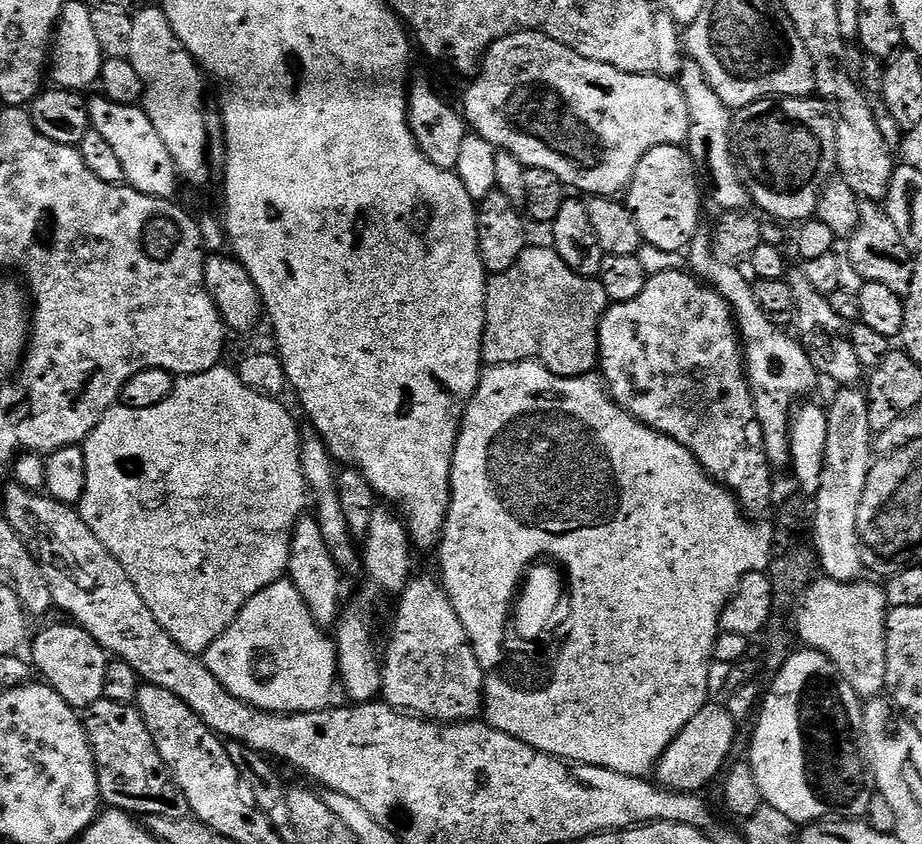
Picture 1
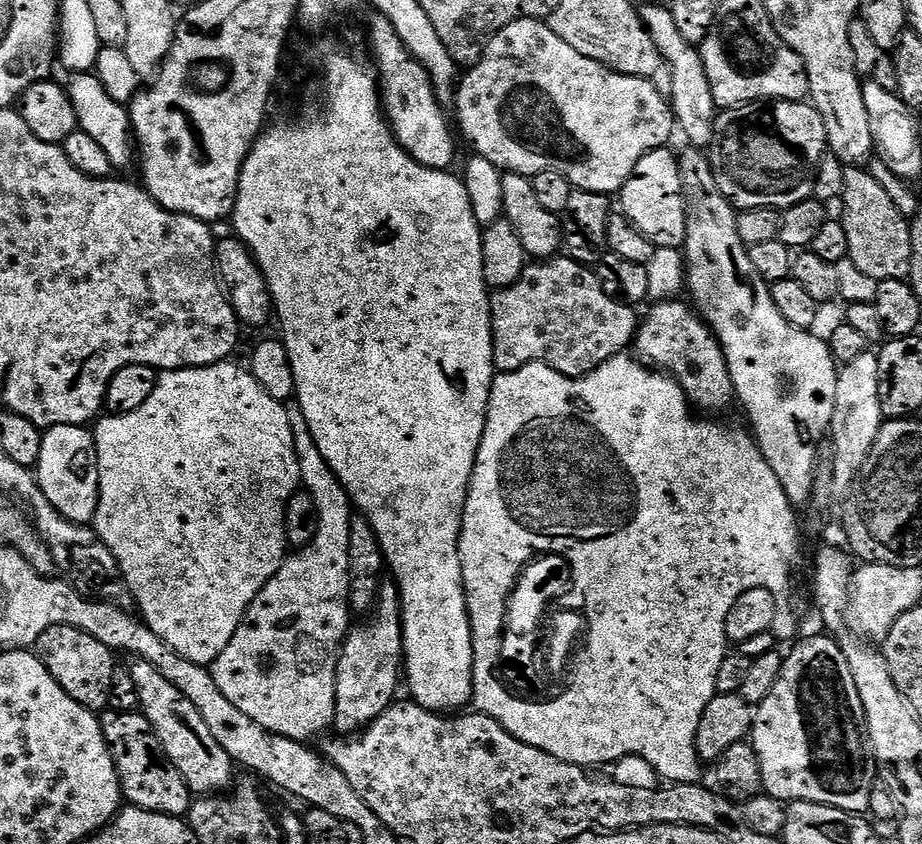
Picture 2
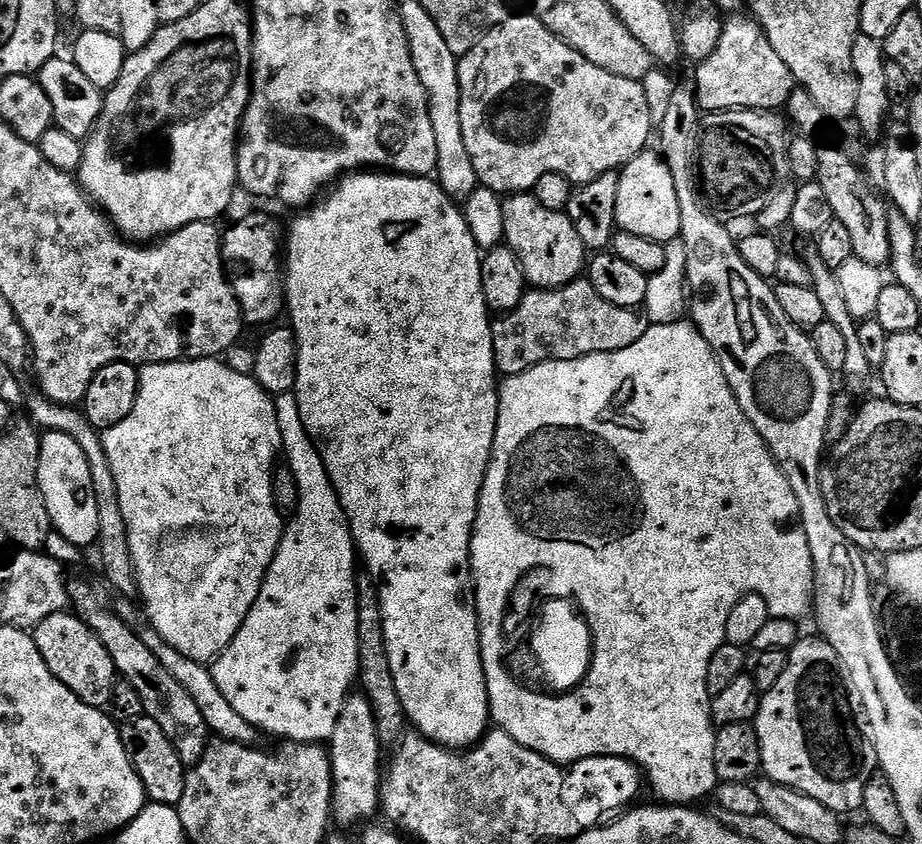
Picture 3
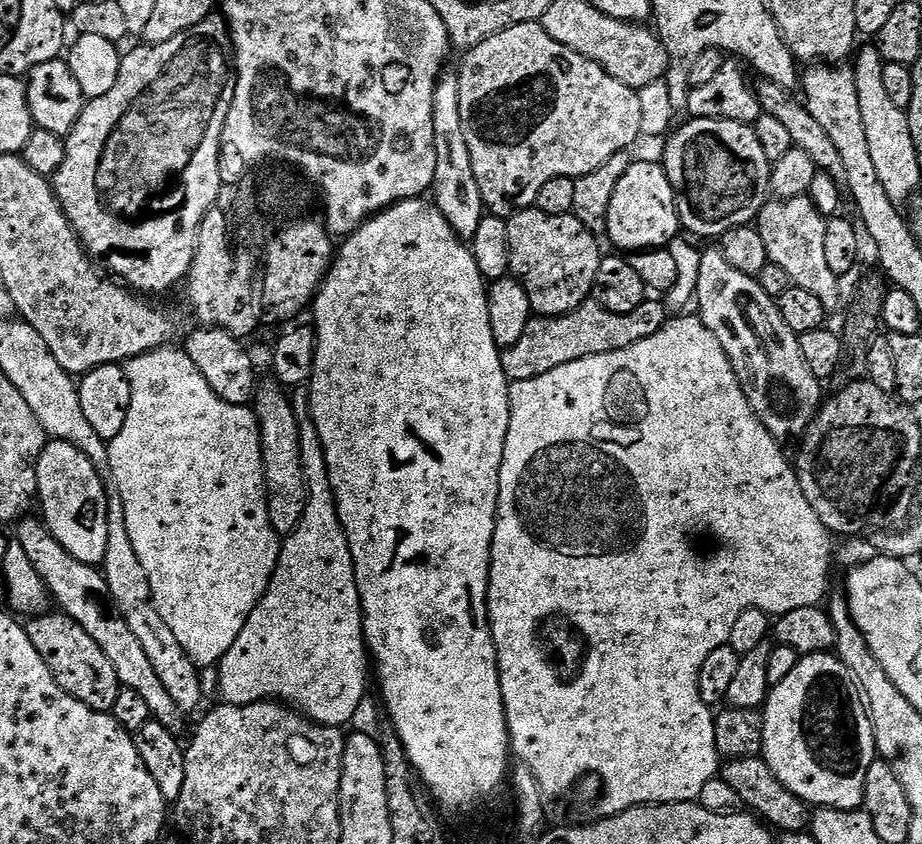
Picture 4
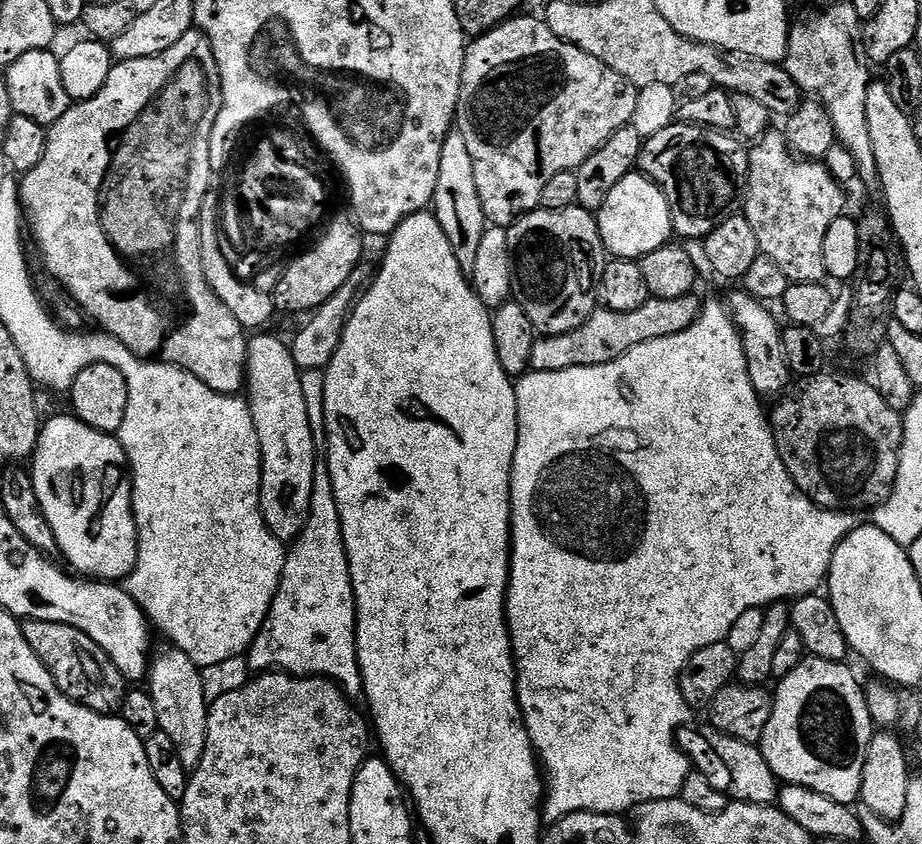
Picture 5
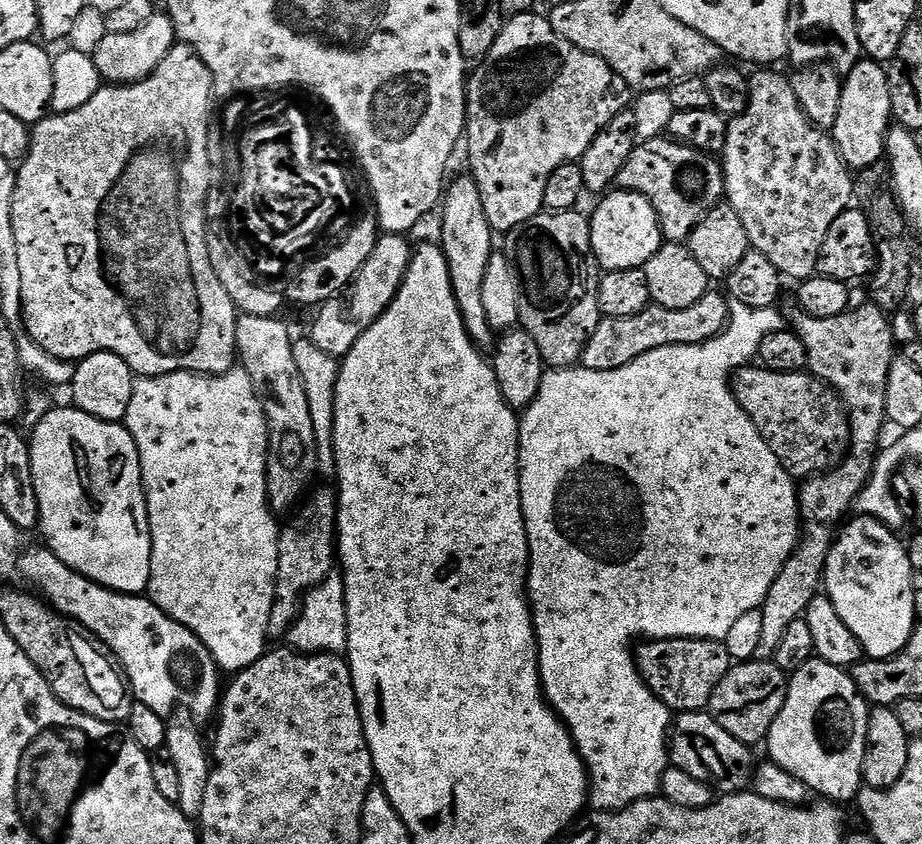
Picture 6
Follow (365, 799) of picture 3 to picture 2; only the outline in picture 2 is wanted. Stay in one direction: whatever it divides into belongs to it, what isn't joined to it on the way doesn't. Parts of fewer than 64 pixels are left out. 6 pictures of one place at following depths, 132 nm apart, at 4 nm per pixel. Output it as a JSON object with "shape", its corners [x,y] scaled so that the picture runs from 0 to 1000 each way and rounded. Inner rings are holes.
{"shape":[[[416,690],[412,707],[396,739],[381,745],[373,755],[364,786],[364,852],[362,863],[369,870],[389,870],[410,852],[431,828],[430,814],[436,810],[438,752],[434,726],[434,698]]]}

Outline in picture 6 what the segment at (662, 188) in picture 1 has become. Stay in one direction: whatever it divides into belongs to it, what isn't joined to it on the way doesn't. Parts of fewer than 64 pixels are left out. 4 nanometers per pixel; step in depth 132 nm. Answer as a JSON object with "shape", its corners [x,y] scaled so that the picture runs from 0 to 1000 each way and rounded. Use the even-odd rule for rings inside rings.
{"shape":[[[676,225],[661,226],[652,237],[655,238],[640,251],[642,295],[646,309],[655,322],[697,318],[705,306],[709,306],[709,301],[714,301],[717,289],[721,288],[709,244],[705,244],[696,230]]]}

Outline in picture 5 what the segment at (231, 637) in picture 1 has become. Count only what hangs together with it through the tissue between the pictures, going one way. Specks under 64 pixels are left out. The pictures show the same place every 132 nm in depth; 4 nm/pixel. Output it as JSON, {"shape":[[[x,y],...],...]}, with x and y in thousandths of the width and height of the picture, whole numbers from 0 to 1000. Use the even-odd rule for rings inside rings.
{"shape":[[[348,438],[326,440],[328,467],[332,472],[332,491],[336,491],[336,509],[341,514],[344,544],[341,552],[341,585],[336,590],[334,617],[329,630],[321,636],[319,643],[311,650],[308,674],[295,722],[291,725],[284,746],[269,767],[267,783],[274,797],[313,796],[317,801],[355,801],[357,806],[369,812],[380,827],[386,827],[395,819],[393,799],[388,789],[388,770],[386,769],[386,705],[382,698],[382,686],[377,674],[377,658],[371,633],[371,618],[367,609],[367,595],[362,590],[362,576],[358,566],[356,551],[356,515],[354,514],[354,453]]]}

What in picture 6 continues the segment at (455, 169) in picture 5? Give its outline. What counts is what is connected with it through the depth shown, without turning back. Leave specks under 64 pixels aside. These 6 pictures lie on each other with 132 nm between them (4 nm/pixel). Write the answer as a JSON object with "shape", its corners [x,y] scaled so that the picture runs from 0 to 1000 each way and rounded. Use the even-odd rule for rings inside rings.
{"shape":[[[503,206],[491,218],[489,214],[485,219],[479,233],[479,251],[480,246],[482,262],[477,265],[475,284],[486,312],[492,353],[497,358],[497,367],[501,372],[505,396],[510,396],[512,408],[520,417],[537,418],[540,393],[531,386],[531,382],[527,382],[527,366],[523,359],[523,329],[527,329],[527,315],[531,315],[531,306],[536,297],[536,290],[534,290],[536,276],[527,258],[521,226],[511,207]]]}

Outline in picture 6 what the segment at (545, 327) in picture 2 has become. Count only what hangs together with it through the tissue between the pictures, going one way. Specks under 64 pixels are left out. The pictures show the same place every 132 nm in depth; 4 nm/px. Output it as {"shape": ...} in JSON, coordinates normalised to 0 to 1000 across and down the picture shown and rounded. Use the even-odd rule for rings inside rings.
{"shape":[[[770,344],[761,358],[753,358],[744,367],[722,367],[707,360],[687,374],[652,378],[649,391],[640,400],[631,423],[632,435],[640,438],[670,438],[705,415],[718,415],[718,410],[753,410],[778,398],[790,385],[791,352],[784,345]]]}

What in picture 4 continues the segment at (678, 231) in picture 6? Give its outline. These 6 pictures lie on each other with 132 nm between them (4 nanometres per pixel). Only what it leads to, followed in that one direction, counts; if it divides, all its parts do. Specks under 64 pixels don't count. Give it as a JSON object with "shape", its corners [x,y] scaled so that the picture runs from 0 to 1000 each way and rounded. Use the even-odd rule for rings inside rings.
{"shape":[[[774,140],[747,141],[745,146],[738,153],[734,150],[719,167],[721,171],[718,186],[720,205],[722,211],[727,211],[727,220],[733,231],[733,248],[741,274],[752,275],[746,276],[752,281],[780,282],[786,280],[794,270],[815,267],[824,252],[824,246],[835,236],[838,197],[838,193],[832,190],[825,169],[822,168],[822,159],[819,158],[817,148]]]}

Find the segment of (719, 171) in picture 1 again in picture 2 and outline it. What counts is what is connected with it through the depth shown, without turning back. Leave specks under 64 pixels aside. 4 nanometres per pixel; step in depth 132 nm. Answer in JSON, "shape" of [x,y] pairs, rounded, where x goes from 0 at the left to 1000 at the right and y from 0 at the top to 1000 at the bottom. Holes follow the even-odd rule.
{"shape":[[[703,5],[693,11],[694,25],[701,31],[705,45],[709,45],[709,55],[716,60],[719,75],[727,78],[730,84],[730,111],[727,115],[727,127],[732,142],[742,155],[745,169],[752,175],[767,177],[772,169],[772,143],[779,136],[774,121],[774,111],[770,107],[770,92],[766,92],[766,78],[759,68],[756,53],[744,50],[735,31],[731,27],[731,17],[728,8],[716,5]]]}

